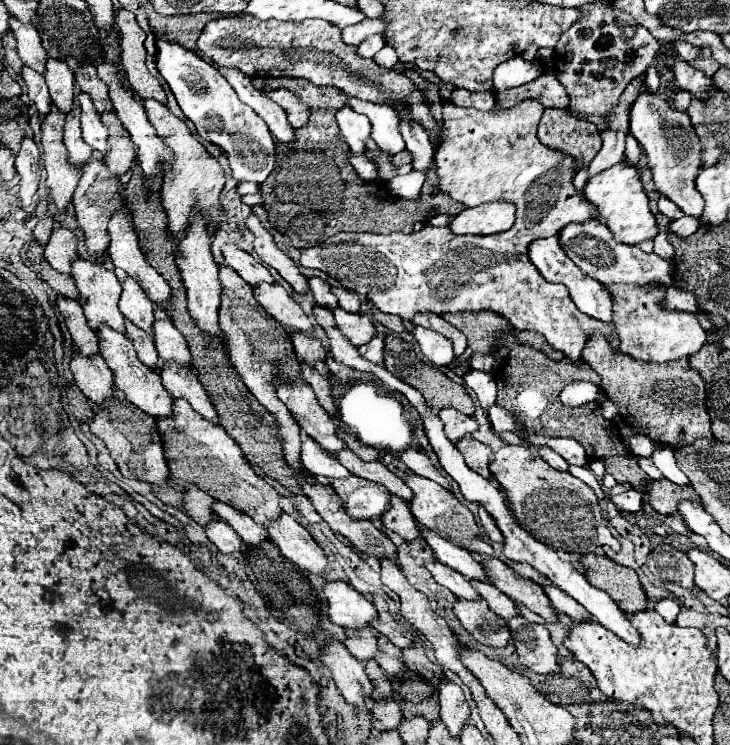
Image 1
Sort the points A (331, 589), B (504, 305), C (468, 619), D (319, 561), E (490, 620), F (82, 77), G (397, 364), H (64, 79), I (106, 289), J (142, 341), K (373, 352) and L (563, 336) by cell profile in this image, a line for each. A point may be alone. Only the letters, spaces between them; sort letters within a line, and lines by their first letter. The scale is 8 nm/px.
A
B L
C E
D
F
G
H
I
J
K

